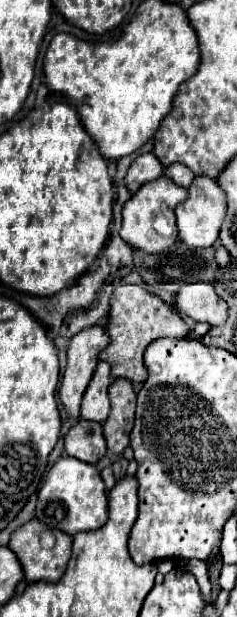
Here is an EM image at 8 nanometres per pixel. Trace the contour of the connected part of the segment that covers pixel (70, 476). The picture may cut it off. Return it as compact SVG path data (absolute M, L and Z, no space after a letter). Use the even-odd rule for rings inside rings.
M60 457L48 471L38 493L36 519L46 527L60 529L68 535L102 527L108 521L108 497L100 471L94 465L86 465L74 457Z

